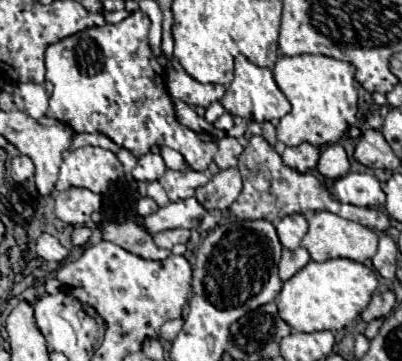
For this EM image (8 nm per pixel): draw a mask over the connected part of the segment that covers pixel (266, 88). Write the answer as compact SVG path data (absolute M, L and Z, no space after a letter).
M242 54L236 56L236 64L234 64L234 82L230 84L230 88L226 90L224 98L220 100L220 104L226 108L226 112L230 112L232 116L240 116L246 120L254 120L254 122L272 122L272 120L280 120L282 116L286 116L290 112L290 102L288 98L280 92L280 88L276 86L272 72L268 68L260 68L252 62L248 62Z

